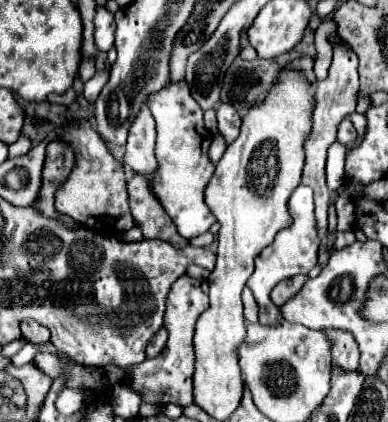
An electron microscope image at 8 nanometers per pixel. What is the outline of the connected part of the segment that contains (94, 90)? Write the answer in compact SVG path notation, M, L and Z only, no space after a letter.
M109 68L97 70L97 72L95 72L95 76L93 76L91 80L87 80L87 82L85 82L85 90L83 90L85 100L93 102L93 98L101 92L101 88L103 88L103 74L109 74Z

